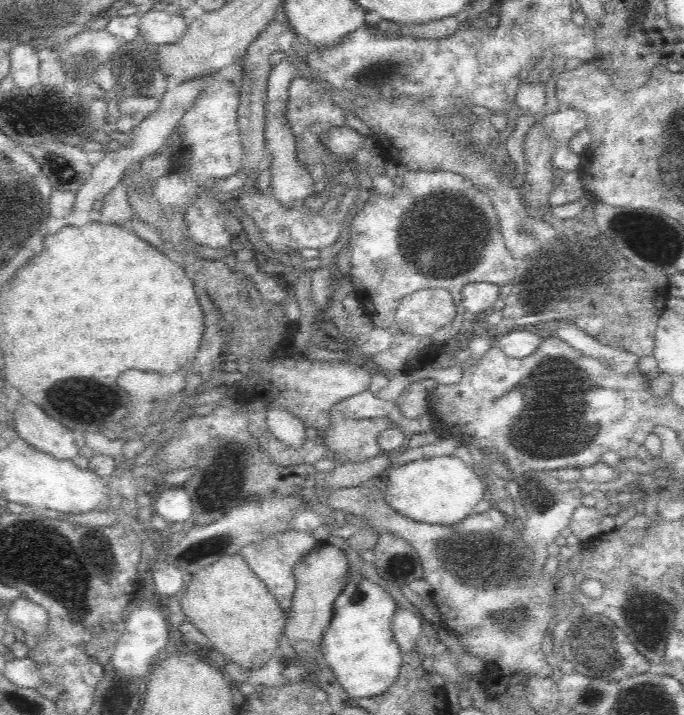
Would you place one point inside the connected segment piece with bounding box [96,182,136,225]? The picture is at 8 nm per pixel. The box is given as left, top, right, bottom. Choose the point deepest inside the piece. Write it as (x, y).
(116, 209)

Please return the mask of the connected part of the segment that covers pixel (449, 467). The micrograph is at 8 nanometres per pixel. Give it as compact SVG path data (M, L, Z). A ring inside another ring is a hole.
M452 455L433 456L391 467L382 479L382 489L388 505L401 516L415 522L456 525L473 513L474 506L485 497L485 486L464 461Z

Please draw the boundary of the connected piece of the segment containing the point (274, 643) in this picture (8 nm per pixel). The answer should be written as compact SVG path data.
M242 554L222 555L216 562L194 572L186 592L181 594L182 612L224 654L228 662L244 669L259 667L278 648L286 613L266 584L250 570Z

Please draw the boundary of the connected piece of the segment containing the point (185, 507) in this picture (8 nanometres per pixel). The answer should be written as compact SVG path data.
M173 486L159 494L153 501L153 512L168 524L189 522L193 516L190 495L182 486Z

